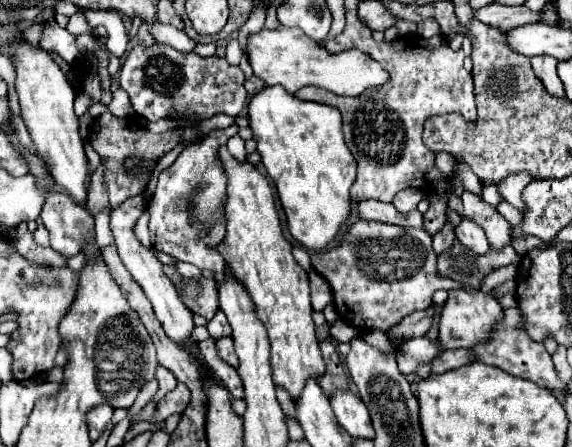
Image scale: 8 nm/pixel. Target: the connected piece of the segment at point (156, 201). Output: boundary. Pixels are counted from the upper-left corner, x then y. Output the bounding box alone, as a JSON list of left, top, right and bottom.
[149,123,239,273]

